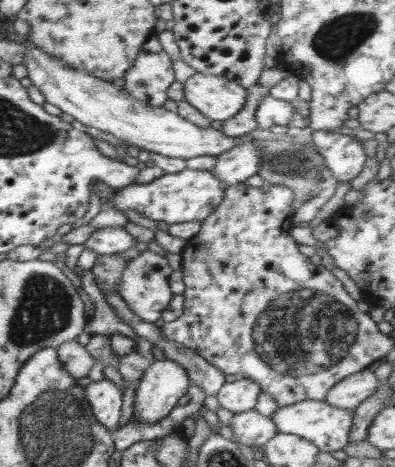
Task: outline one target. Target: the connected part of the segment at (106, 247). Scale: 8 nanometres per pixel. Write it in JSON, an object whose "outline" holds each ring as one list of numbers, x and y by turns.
{"outline":[[104,227,104,229,98,229,91,239,82,245,100,255,119,254,130,247,135,247,137,239,134,239,124,228]]}

